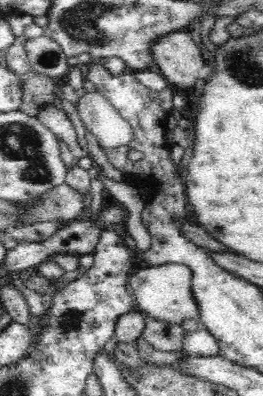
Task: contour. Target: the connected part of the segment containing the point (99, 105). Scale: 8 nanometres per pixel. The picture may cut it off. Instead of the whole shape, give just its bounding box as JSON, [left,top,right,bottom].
[76,92,132,150]

